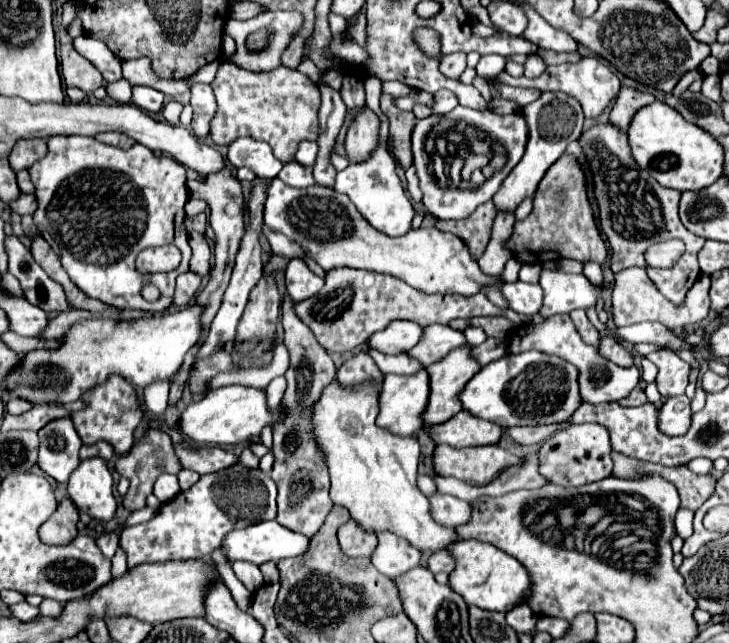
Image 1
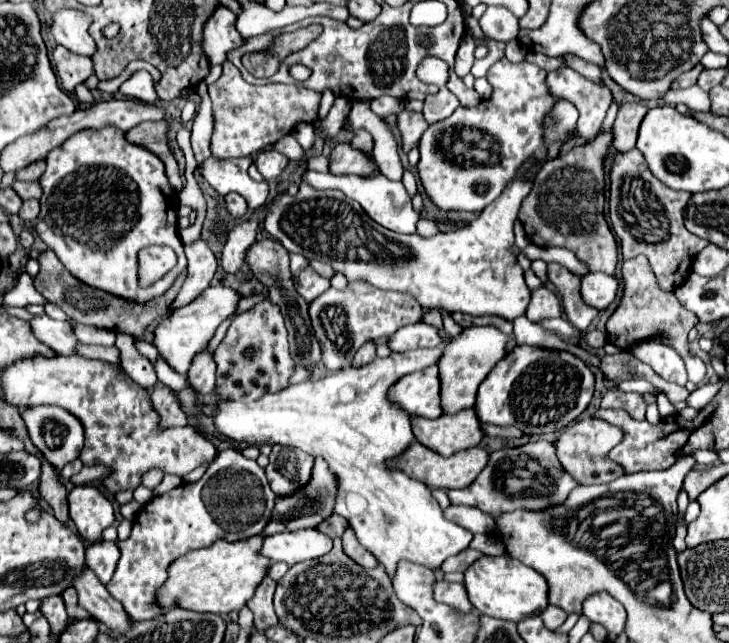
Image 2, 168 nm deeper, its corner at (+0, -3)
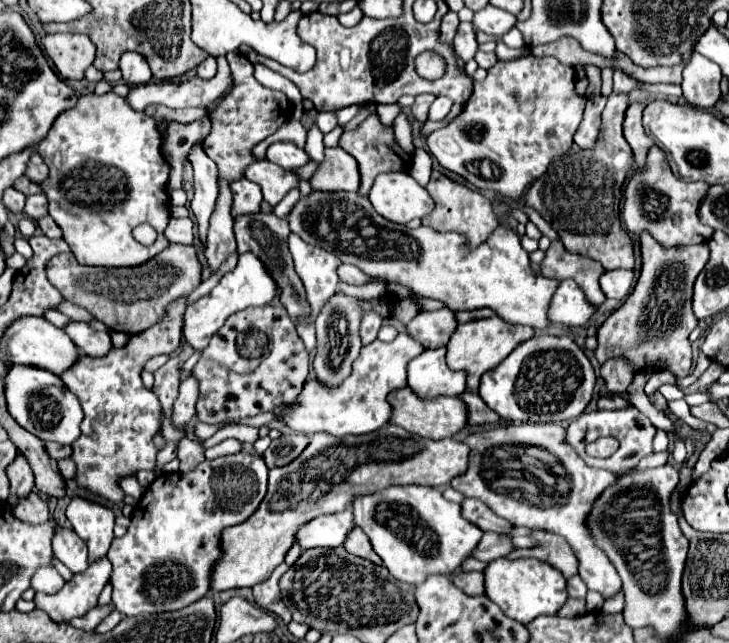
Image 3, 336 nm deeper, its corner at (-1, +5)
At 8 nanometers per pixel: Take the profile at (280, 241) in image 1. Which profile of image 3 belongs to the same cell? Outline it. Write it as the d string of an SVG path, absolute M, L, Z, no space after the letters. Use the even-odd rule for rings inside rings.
M341 265L337 267L337 275L341 281L347 281L347 283L355 283L355 285L361 285L361 283L367 283L367 281L373 281L371 277L367 277L365 273L361 273L357 267L353 265Z

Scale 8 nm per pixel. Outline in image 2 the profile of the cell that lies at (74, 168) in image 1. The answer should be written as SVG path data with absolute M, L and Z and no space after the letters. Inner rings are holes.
M106 125L102 129L82 129L74 133L68 141L64 141L64 145L48 153L46 171L40 177L40 187L44 193L40 199L42 211L36 223L36 231L40 239L48 245L48 249L52 249L64 263L64 267L72 271L72 275L76 275L80 281L90 283L92 287L100 287L102 291L114 293L128 301L146 303L163 295L172 286L176 275L186 269L186 255L178 239L176 225L178 195L168 183L164 163L152 151L128 143L124 135L126 133L114 125ZM148 245L170 245L178 255L178 263L150 287L140 287L136 279L136 257L138 251Z

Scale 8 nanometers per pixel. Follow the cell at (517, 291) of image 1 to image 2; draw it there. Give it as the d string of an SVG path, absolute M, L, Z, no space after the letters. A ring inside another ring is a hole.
M546 287L532 291L532 303L526 311L526 317L530 321L542 321L542 319L552 319L560 315L562 315L562 307L560 307L560 297L556 293L552 293Z

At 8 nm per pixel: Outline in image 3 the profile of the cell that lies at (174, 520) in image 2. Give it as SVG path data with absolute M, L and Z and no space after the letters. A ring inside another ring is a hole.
M239 451L213 461L203 461L191 473L161 473L135 505L131 525L123 537L115 537L107 557L113 563L113 607L129 617L177 611L209 593L211 565L217 561L221 531L247 521L267 493L267 465L261 455Z

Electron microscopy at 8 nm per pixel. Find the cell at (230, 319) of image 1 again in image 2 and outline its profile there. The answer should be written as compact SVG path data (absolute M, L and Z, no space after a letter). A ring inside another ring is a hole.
M206 349L200 351L200 355L196 355L188 371L188 383L196 395L208 395L214 391L214 371L216 363L212 355Z

